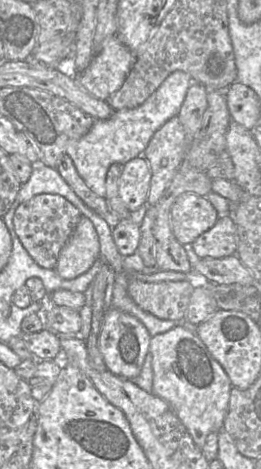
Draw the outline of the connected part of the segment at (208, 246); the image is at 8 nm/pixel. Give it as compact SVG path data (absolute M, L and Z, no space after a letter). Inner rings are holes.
M231 216L219 217L215 225L191 245L194 259L224 258L236 255L237 228Z

